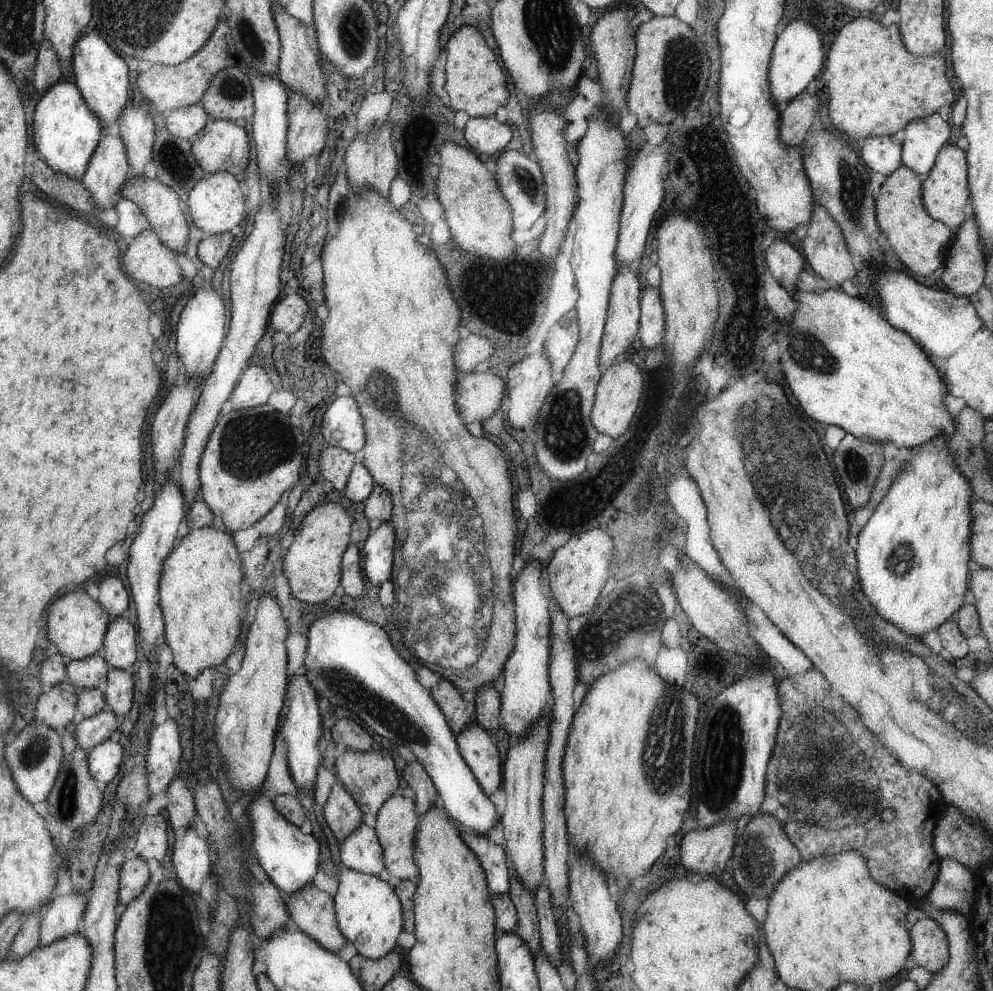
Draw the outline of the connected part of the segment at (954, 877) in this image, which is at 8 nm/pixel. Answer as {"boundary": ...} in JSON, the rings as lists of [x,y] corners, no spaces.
{"boundary":[[[952,858],[940,859],[939,876],[924,904],[936,910],[954,910],[966,917],[976,907],[975,872]]]}

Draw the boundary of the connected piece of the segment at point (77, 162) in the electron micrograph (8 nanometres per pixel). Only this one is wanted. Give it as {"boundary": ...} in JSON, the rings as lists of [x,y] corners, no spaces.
{"boundary":[[[61,79],[54,86],[50,86],[42,94],[35,108],[34,122],[32,128],[35,128],[35,138],[33,144],[38,148],[37,154],[47,166],[56,172],[66,174],[68,178],[80,179],[87,171],[87,166],[91,162],[92,155],[98,150],[99,140],[103,138],[104,122],[100,116],[87,104],[86,98],[79,90],[73,79]]]}

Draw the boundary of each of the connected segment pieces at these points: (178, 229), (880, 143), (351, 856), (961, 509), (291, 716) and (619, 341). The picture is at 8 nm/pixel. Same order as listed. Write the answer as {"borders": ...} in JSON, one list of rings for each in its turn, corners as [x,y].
{"borders":[[[[131,176],[124,184],[121,193],[122,197],[130,202],[135,202],[140,210],[146,215],[149,224],[152,225],[154,232],[159,234],[160,240],[168,246],[175,249],[176,252],[185,252],[188,244],[188,222],[186,216],[180,208],[180,198],[172,190],[172,187],[158,182],[157,178],[151,179],[148,176]]],[[[900,136],[865,138],[859,143],[858,150],[868,168],[886,177],[902,166]]],[[[364,822],[356,828],[356,832],[339,843],[339,848],[341,866],[368,876],[380,876],[387,869],[378,834],[374,834],[374,828]]],[[[936,436],[920,448],[912,448],[910,458],[902,464],[900,474],[888,488],[888,494],[876,507],[872,518],[858,534],[855,551],[860,584],[880,616],[896,628],[920,640],[926,632],[934,632],[964,606],[968,589],[970,560],[970,504],[974,494],[964,474],[958,470],[955,457],[948,450],[947,438]]],[[[294,676],[292,686],[288,688],[288,712],[284,718],[284,726],[280,730],[286,740],[286,764],[292,782],[304,794],[314,793],[316,786],[316,770],[320,766],[322,754],[318,748],[318,740],[322,736],[322,716],[320,716],[320,700],[316,696],[311,681],[304,676]]],[[[619,266],[619,276],[611,288],[611,306],[600,364],[608,366],[616,356],[622,356],[638,336],[638,318],[642,306],[640,290],[638,274],[632,267]]]]}

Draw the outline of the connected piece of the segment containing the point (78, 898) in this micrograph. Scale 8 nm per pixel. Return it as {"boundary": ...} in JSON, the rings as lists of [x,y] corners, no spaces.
{"boundary":[[[84,892],[68,895],[57,894],[48,910],[43,911],[40,947],[55,943],[58,939],[72,936],[80,930],[80,921],[87,909],[88,898]]]}

